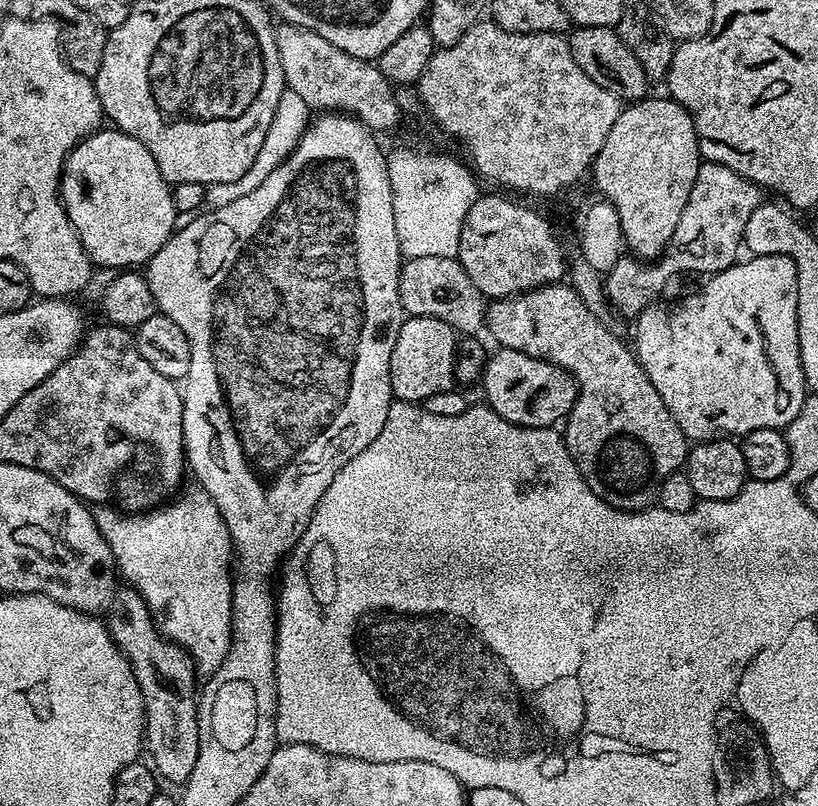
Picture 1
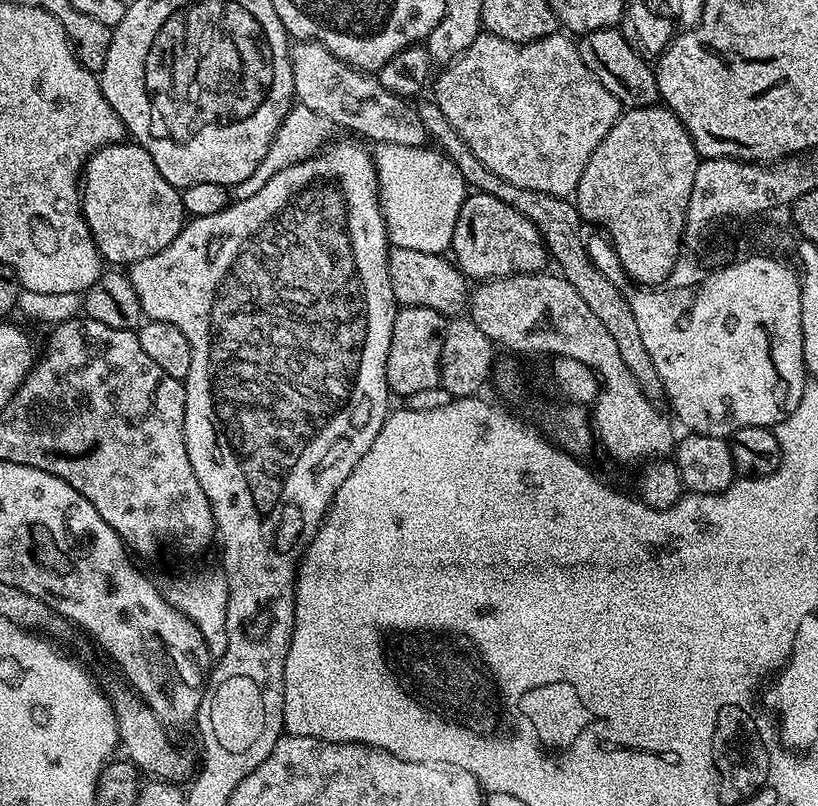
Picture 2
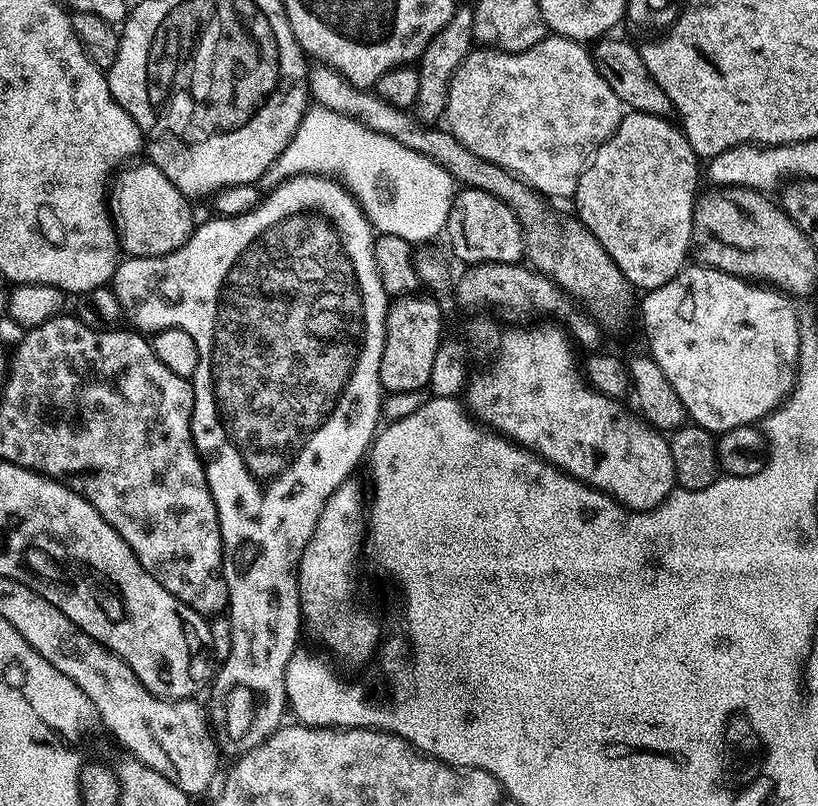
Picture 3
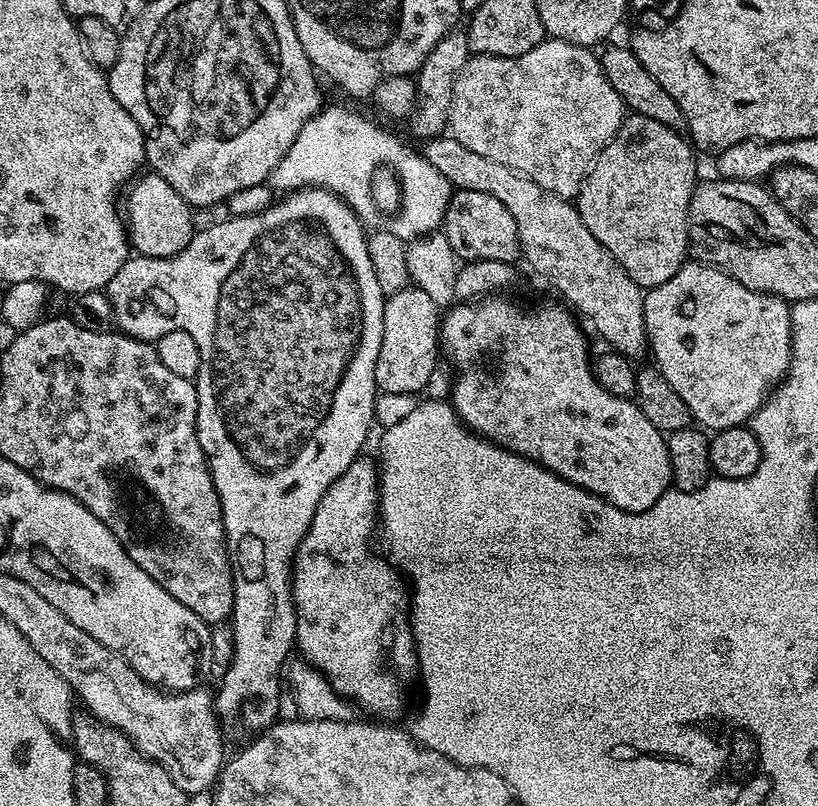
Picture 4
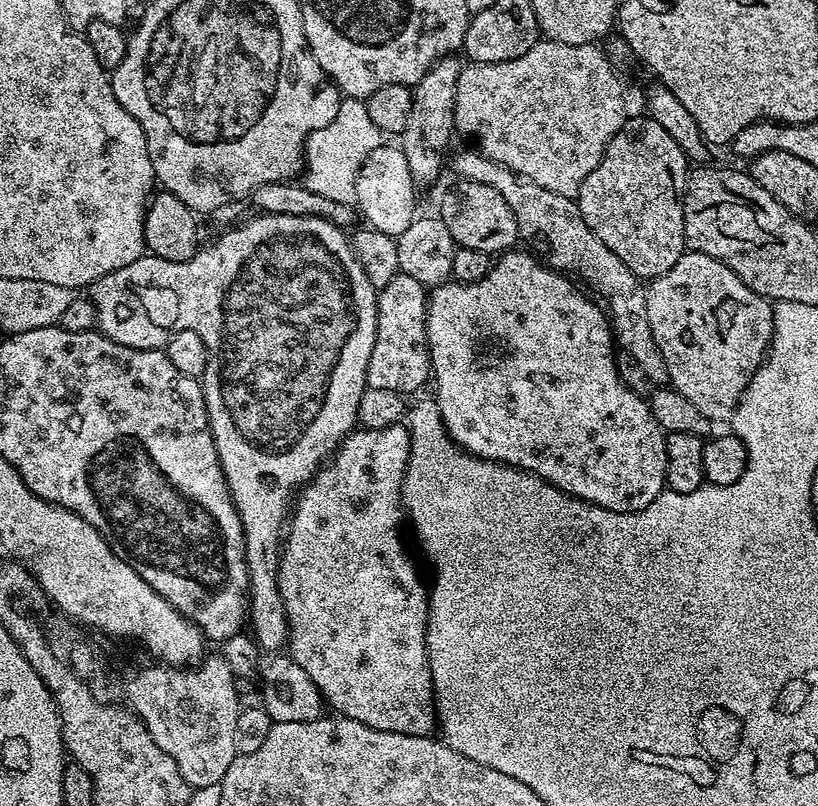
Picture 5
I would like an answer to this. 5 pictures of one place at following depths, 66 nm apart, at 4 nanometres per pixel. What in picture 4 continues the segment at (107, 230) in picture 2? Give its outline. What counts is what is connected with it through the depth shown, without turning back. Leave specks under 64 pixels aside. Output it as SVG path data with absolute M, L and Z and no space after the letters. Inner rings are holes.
M155 174L147 175L141 175L127 189L127 192L129 191L128 212L126 208L128 238L131 247L139 255L173 256L182 251L192 241L194 235L192 215L194 215L194 212L182 198L182 194L178 194L178 190L174 190L174 186L170 186L170 182L166 182L166 178Z

